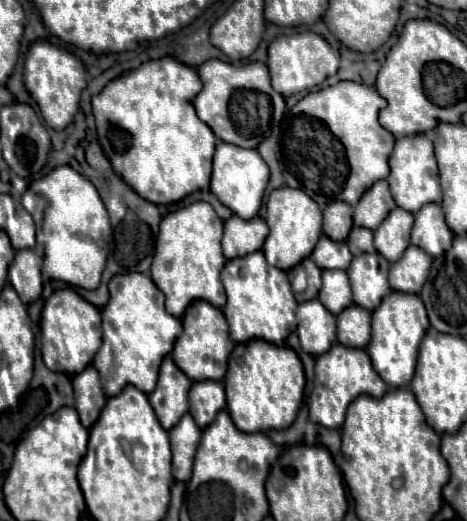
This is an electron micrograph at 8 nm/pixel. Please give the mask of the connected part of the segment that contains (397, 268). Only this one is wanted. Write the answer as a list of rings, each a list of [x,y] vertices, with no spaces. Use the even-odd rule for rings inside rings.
[[[409,246],[403,258],[391,264],[391,274],[389,274],[391,288],[399,292],[419,294],[419,290],[423,288],[423,282],[427,280],[429,268],[431,268],[431,256],[423,254],[419,246]]]

